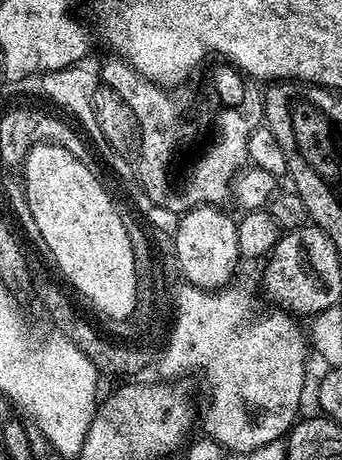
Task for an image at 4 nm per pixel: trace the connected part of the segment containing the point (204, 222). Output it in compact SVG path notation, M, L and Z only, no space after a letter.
M199 205L179 216L178 230L172 236L178 265L189 284L201 289L221 289L235 280L234 268L240 264L238 255L238 223L225 213L225 208Z

